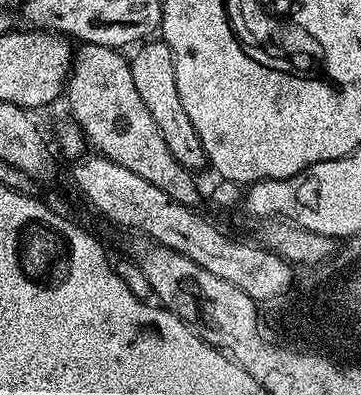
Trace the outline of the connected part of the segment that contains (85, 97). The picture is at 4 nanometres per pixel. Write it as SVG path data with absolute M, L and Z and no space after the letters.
M86 43L78 46L65 86L65 102L75 116L75 123L102 156L121 167L129 167L133 175L141 175L141 179L153 183L153 187L161 187L169 199L177 199L182 205L198 206L196 174L177 163L169 147L165 147L165 139L161 131L157 131L153 115L149 115L141 95L137 95L130 60L123 56L118 49Z

